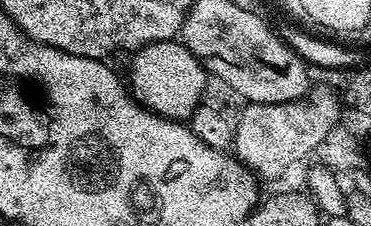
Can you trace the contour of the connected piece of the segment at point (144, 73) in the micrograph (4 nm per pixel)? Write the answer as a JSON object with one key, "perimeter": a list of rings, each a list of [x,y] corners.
{"perimeter":[[[177,40],[150,42],[134,51],[131,62],[129,89],[138,102],[155,114],[165,118],[187,120],[204,101],[203,89],[209,83],[209,75],[198,60]]]}

